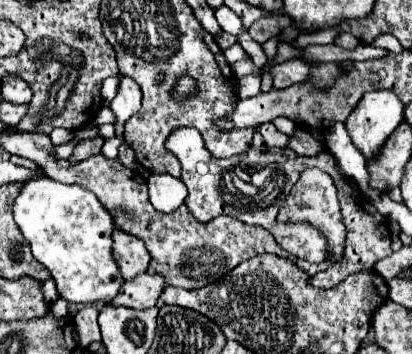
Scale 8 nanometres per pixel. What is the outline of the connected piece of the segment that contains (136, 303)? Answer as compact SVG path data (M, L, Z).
M139 274L133 280L127 280L119 290L119 296L111 300L109 306L127 306L135 310L145 310L157 304L161 290L165 288L163 276L159 274Z

